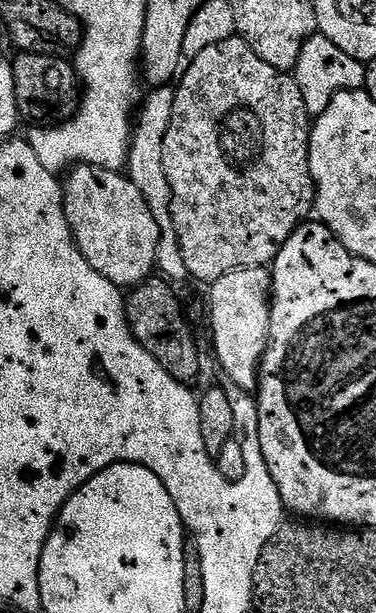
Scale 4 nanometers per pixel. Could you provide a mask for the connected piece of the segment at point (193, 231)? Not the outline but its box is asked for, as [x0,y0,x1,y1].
[162,36,316,282]

